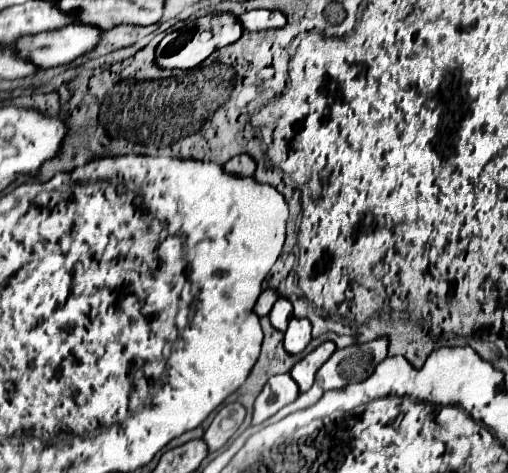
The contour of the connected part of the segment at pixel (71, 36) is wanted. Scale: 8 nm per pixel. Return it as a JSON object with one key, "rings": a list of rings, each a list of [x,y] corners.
{"rings":[[[72,23],[64,27],[64,31],[52,31],[52,35],[32,35],[32,39],[22,39],[20,51],[24,51],[24,55],[28,55],[28,59],[32,59],[40,67],[58,67],[58,65],[72,63],[76,57],[84,53],[94,51],[96,45],[102,41],[102,35],[104,35],[104,29],[96,25]]]}

